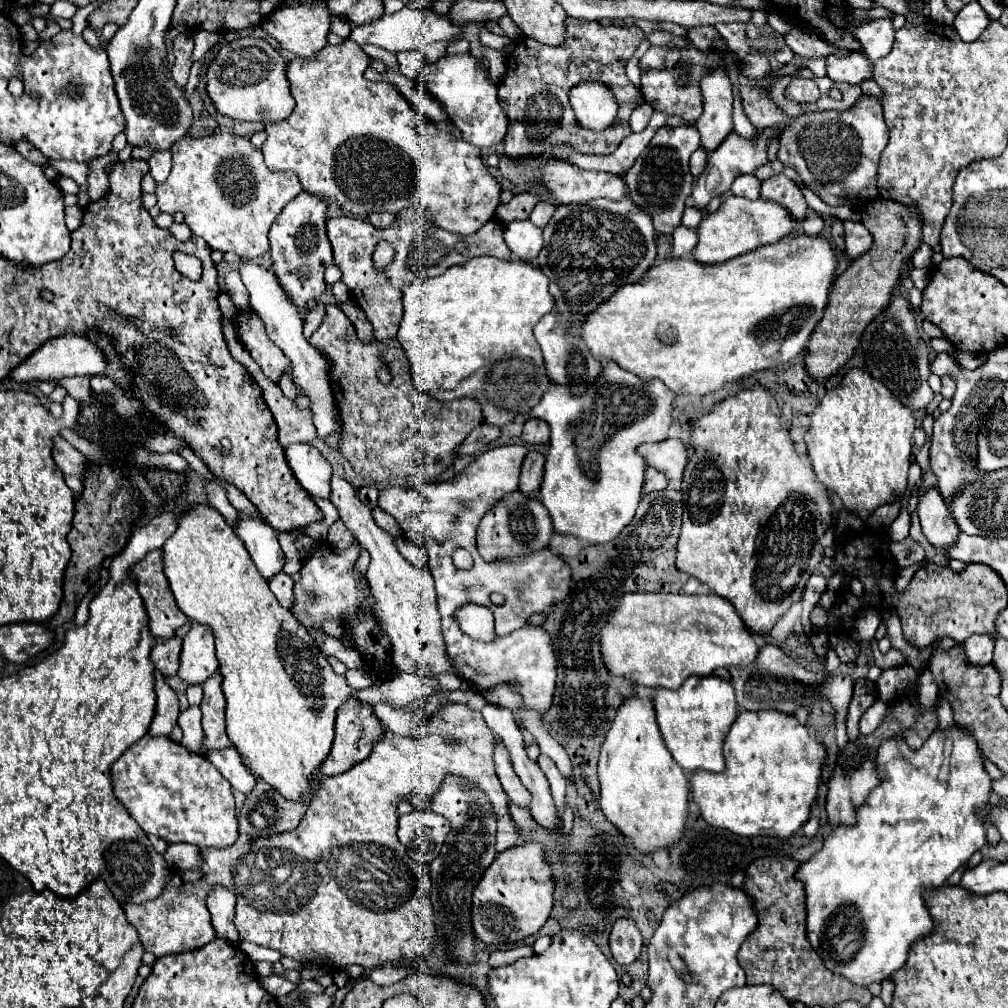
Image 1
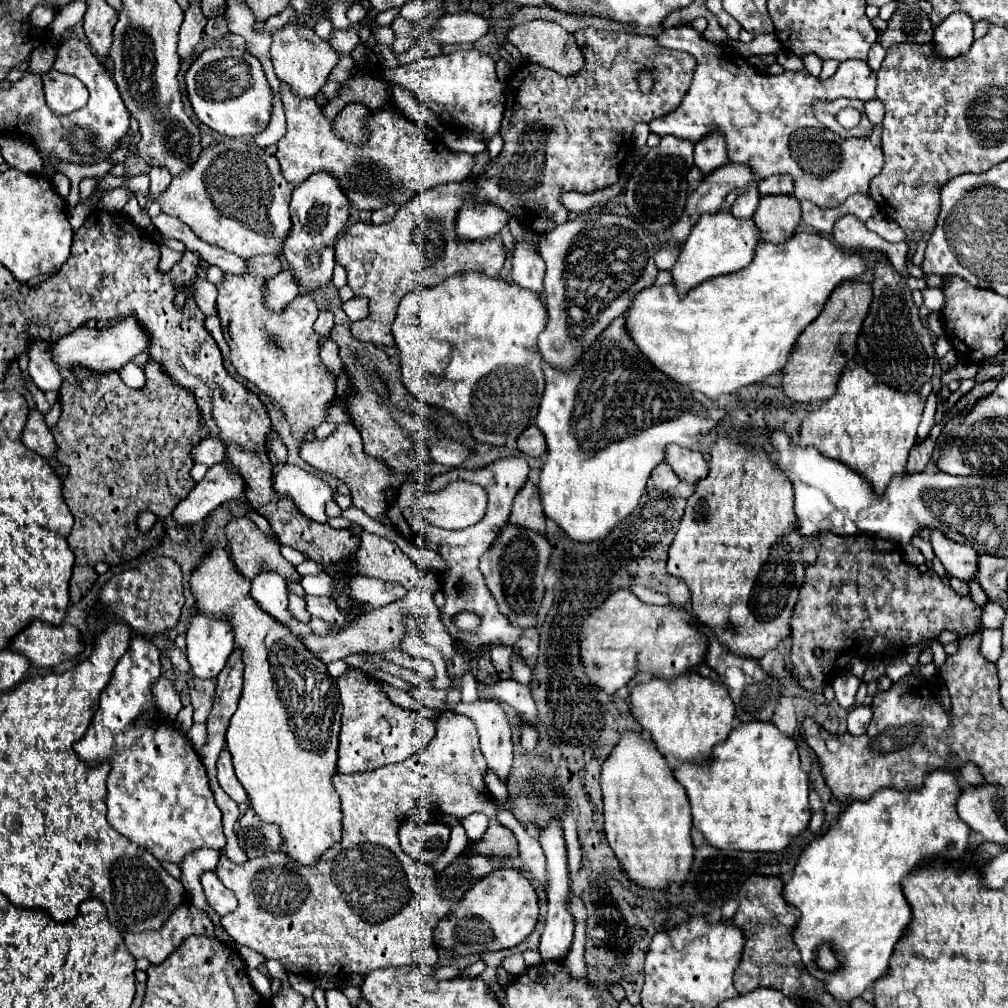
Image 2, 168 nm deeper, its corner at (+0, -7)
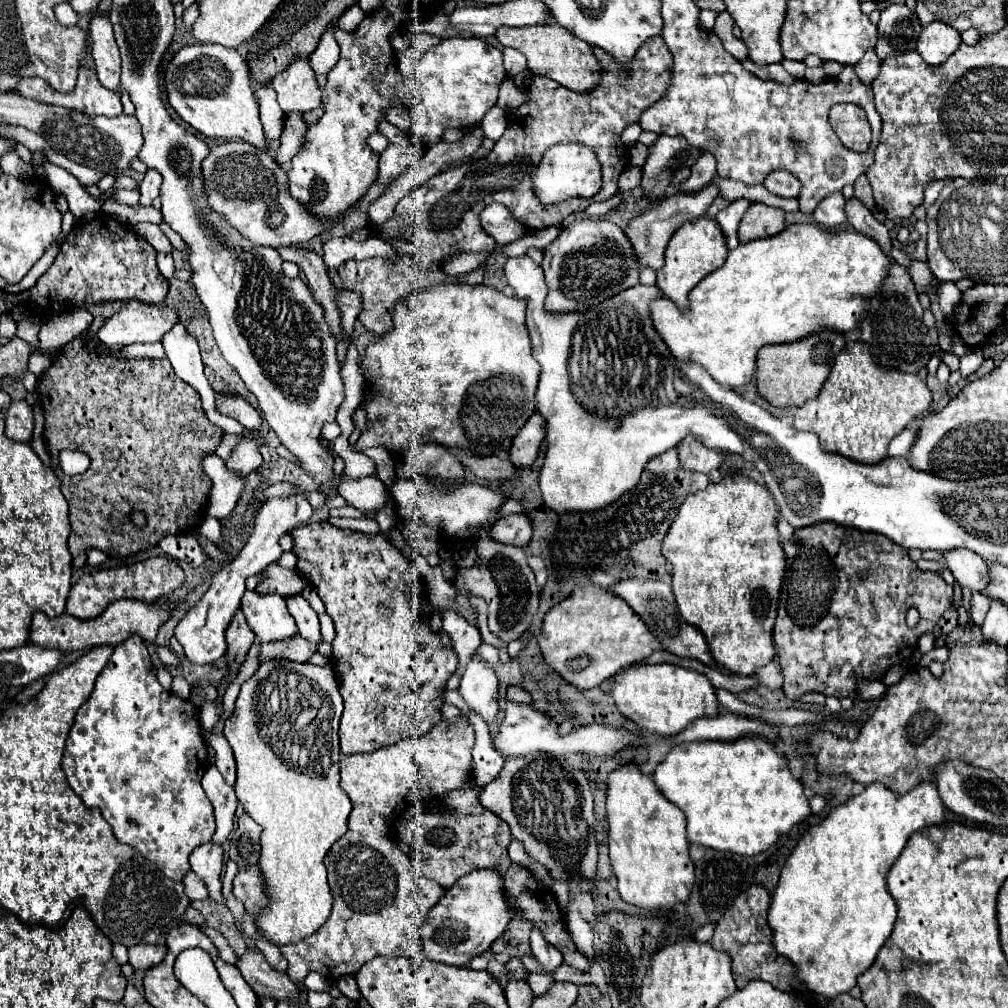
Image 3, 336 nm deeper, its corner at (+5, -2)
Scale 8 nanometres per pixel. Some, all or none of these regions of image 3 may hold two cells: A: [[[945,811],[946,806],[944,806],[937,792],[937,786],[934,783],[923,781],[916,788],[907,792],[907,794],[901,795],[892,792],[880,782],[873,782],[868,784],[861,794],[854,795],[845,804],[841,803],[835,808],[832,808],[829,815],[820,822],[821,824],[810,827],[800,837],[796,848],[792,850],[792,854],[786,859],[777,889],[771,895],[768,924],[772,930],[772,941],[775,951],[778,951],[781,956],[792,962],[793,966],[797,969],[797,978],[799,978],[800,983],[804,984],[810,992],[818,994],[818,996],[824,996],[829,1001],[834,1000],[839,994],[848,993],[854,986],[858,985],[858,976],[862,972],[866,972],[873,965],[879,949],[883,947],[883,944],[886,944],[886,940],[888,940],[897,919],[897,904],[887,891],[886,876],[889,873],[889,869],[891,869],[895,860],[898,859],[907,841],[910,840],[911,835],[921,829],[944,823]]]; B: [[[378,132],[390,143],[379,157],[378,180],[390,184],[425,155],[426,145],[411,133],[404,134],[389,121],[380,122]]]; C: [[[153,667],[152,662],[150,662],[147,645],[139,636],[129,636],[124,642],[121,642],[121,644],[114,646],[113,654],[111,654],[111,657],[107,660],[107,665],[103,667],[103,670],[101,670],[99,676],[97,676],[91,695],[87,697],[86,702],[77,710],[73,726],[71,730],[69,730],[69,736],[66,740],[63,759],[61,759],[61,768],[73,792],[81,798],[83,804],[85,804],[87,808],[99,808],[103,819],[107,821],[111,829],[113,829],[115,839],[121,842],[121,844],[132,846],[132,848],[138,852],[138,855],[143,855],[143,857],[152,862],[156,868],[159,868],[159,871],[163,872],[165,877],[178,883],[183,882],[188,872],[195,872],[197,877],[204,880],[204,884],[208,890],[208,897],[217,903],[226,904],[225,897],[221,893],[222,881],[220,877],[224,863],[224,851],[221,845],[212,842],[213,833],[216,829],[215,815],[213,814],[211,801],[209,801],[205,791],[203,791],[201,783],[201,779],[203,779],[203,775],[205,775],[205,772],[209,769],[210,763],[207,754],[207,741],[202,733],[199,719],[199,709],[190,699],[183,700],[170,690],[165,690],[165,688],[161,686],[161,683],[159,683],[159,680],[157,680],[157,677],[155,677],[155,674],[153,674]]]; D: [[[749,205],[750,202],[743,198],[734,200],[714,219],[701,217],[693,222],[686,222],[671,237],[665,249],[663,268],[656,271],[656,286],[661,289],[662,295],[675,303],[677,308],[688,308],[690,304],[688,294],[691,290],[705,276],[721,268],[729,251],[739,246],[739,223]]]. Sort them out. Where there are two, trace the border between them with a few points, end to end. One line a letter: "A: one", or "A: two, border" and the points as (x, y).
A: one
B: one
C: two, border (211, 841), (201, 843), (188, 856), (191, 870)
D: two, border (714, 218), (721, 230), (728, 251)

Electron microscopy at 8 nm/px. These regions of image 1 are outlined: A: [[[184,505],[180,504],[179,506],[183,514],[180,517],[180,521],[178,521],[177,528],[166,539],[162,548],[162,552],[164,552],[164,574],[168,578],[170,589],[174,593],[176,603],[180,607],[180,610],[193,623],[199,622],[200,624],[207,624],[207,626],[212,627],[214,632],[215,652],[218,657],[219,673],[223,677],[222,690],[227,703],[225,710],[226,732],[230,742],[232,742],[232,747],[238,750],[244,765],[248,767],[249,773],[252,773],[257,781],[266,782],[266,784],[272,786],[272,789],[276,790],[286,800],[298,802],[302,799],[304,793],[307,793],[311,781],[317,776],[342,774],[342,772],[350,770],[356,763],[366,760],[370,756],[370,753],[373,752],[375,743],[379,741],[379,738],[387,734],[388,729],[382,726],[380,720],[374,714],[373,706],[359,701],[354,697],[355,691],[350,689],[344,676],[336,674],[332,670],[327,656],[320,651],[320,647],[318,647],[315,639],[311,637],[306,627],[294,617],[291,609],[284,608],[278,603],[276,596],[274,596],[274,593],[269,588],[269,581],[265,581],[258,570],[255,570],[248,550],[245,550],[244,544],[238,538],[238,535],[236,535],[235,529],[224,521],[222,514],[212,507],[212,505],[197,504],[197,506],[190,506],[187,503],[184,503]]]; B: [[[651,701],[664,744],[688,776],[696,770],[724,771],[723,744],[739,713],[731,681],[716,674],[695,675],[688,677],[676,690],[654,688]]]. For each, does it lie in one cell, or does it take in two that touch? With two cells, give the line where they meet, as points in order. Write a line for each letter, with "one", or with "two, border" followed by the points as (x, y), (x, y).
A: two, border (353, 696), (348, 697), (337, 708), (331, 749), (316, 770), (316, 776)
B: one

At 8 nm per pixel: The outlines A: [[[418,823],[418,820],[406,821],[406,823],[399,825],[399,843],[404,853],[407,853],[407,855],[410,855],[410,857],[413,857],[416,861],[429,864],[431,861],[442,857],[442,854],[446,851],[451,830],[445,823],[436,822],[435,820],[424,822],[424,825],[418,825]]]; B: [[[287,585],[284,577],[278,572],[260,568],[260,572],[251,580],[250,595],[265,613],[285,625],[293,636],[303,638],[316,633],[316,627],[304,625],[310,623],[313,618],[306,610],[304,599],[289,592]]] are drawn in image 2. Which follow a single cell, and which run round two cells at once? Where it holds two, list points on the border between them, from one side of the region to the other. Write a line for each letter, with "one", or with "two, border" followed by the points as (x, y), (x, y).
A: one
B: two, border (289, 592), (287, 594), (287, 610), (296, 619), (304, 623)

